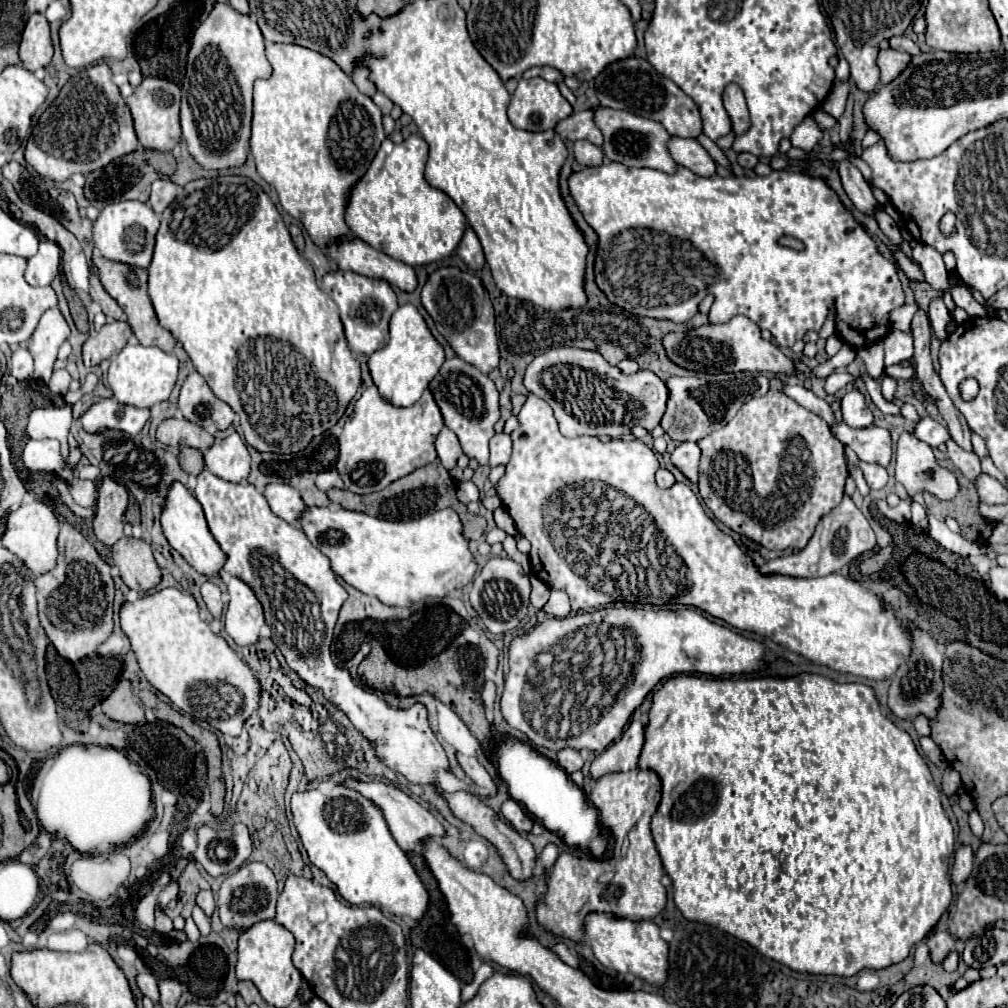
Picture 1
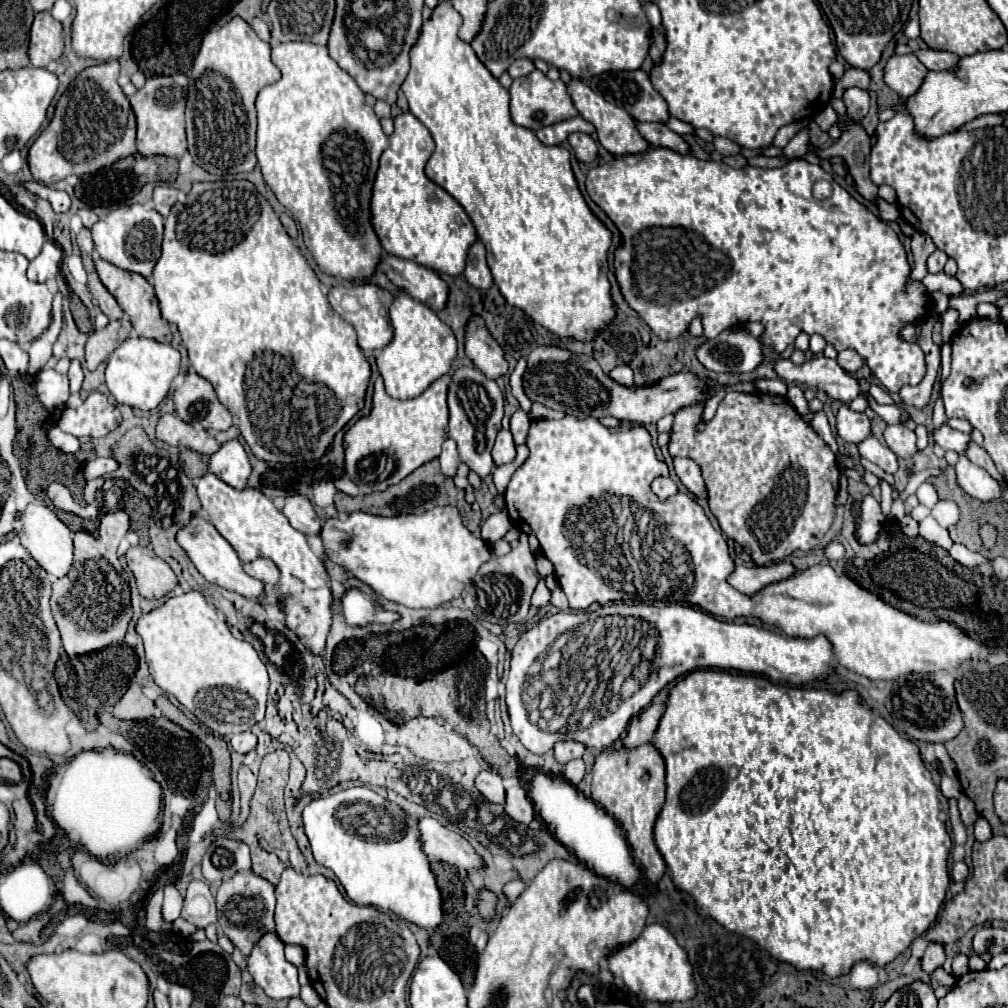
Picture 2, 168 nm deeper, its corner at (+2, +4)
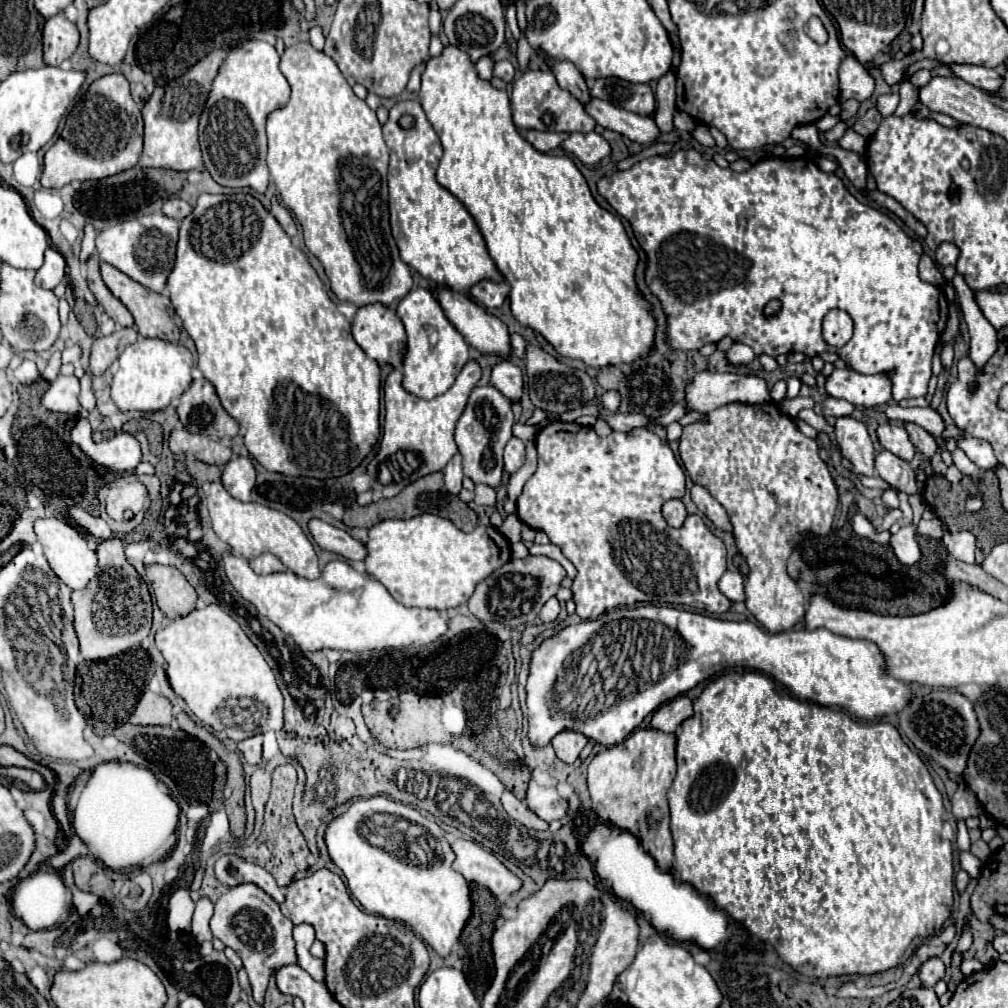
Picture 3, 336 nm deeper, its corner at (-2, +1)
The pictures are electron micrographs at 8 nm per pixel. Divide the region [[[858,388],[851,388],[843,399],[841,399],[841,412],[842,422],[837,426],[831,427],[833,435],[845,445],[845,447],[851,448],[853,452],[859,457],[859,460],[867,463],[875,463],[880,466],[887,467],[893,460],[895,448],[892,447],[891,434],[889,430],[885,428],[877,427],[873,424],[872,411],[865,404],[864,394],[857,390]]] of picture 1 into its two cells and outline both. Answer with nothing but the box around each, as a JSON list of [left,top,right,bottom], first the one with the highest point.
[[840,388,874,428],[831,422,895,467]]

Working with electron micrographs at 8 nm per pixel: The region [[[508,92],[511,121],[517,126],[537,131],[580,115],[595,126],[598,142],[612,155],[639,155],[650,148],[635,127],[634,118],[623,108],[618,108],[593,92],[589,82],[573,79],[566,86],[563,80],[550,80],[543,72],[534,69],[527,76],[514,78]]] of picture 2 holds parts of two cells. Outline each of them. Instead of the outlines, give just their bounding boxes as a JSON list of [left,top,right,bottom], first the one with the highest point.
[[508,69,579,131],[567,79,649,155]]

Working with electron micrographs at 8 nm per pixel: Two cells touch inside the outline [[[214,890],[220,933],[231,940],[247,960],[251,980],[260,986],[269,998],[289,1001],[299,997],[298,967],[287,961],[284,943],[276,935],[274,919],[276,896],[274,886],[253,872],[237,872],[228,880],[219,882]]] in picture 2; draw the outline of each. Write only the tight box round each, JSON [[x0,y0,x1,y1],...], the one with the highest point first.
[[214,872,276,959],[246,934,300,1001]]

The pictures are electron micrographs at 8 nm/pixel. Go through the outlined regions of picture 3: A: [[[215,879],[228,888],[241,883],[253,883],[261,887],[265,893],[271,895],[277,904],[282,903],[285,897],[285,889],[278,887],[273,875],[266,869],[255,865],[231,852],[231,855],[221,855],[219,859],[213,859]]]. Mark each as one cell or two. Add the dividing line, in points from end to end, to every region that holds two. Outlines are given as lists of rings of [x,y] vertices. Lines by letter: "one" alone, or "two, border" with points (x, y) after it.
A: one

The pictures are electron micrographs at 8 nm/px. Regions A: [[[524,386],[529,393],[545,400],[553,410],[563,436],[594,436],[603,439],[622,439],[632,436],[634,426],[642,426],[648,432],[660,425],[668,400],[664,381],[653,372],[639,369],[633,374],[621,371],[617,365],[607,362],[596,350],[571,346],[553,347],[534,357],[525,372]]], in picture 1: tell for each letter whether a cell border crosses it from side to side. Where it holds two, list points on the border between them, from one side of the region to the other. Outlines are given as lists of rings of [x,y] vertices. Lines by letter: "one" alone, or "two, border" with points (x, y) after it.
A: one

